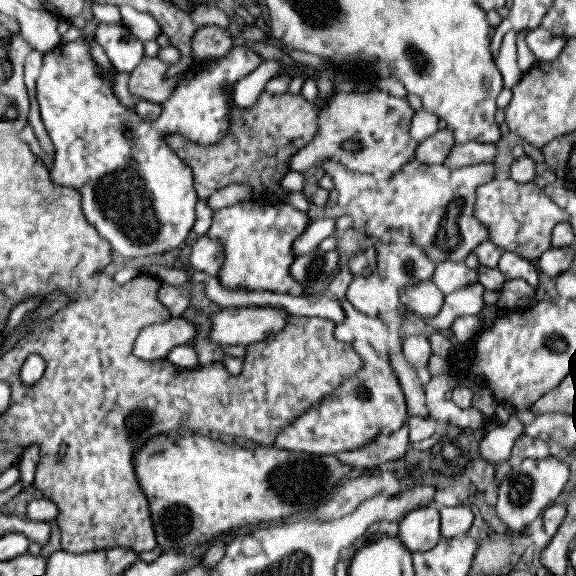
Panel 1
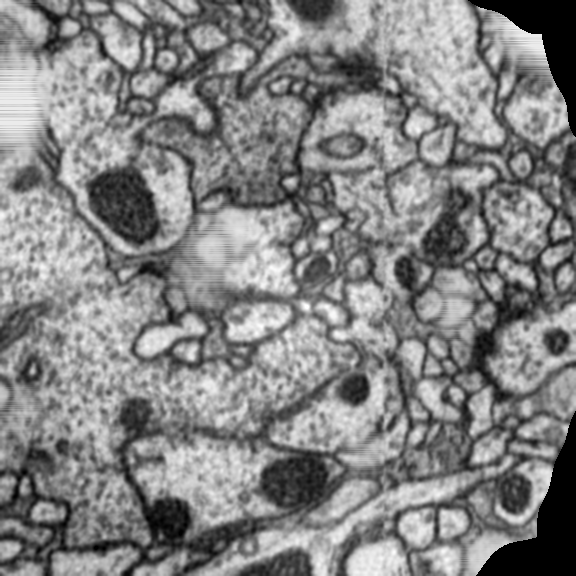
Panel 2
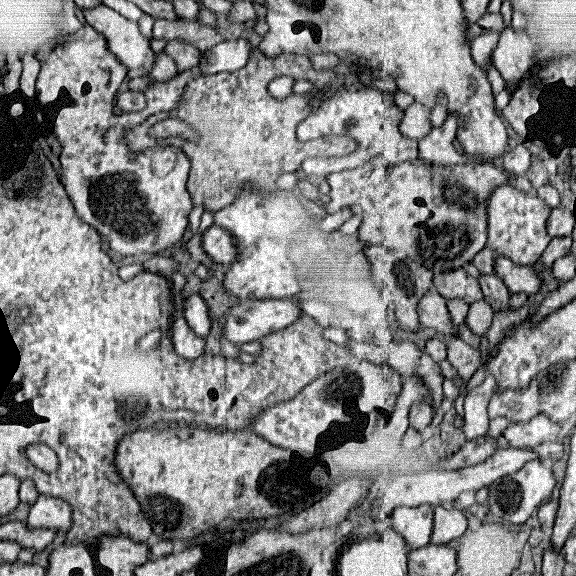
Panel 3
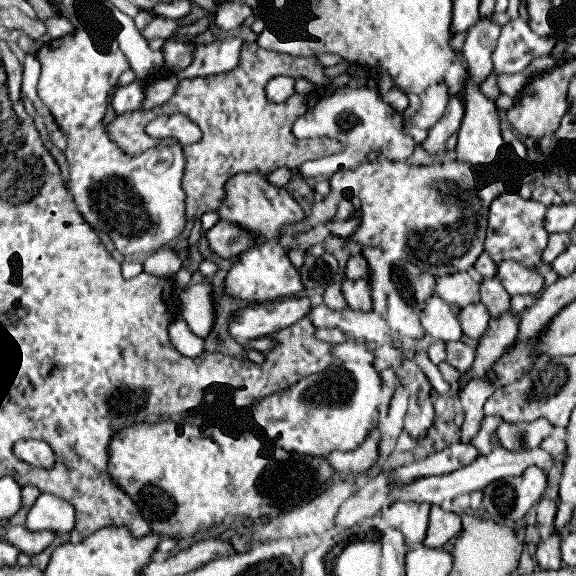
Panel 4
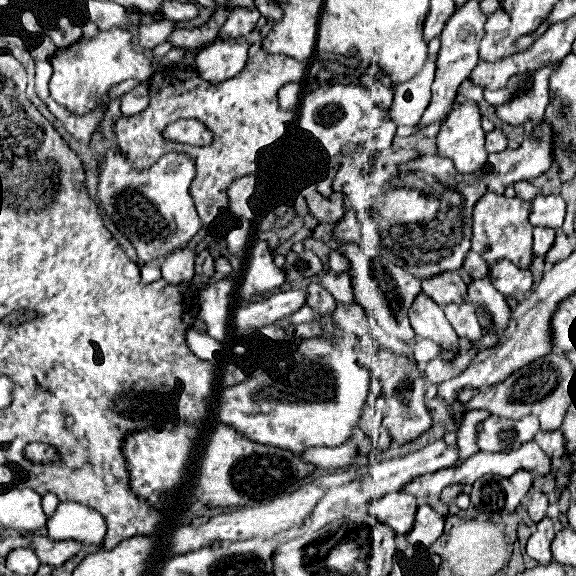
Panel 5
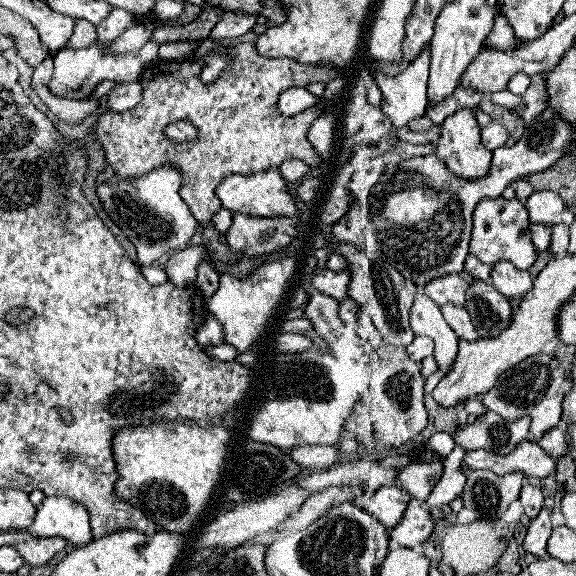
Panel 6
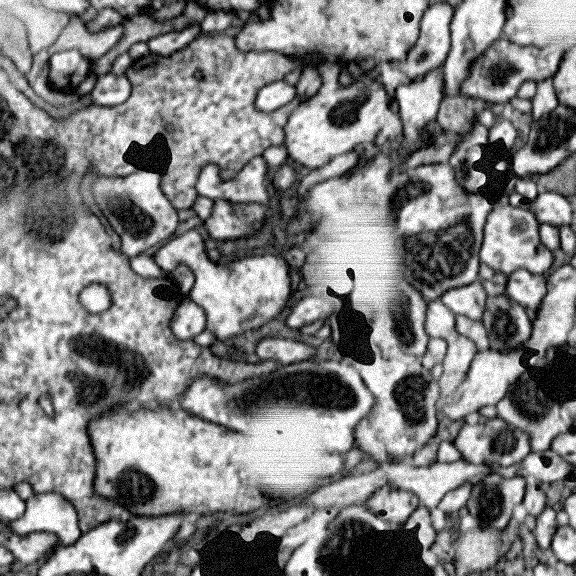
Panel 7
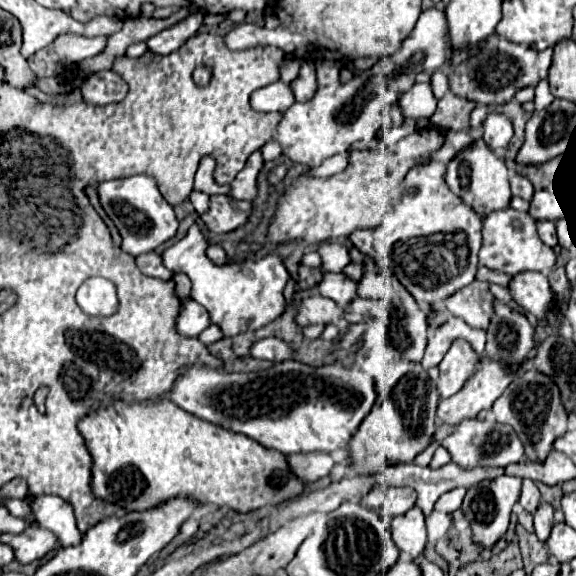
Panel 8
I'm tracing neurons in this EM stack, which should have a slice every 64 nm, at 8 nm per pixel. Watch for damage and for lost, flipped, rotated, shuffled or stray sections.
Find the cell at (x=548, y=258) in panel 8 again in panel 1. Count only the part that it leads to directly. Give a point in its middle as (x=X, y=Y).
(x=521, y=217)

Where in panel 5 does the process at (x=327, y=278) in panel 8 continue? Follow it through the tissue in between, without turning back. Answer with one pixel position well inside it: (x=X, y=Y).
(x=340, y=285)

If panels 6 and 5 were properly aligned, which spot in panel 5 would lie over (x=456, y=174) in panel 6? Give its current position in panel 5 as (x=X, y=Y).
(x=454, y=175)

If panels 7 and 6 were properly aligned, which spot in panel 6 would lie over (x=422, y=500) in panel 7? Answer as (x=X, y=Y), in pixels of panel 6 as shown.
(x=410, y=495)

